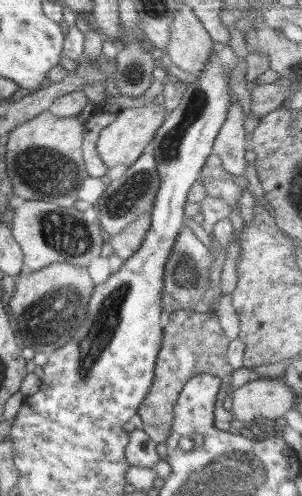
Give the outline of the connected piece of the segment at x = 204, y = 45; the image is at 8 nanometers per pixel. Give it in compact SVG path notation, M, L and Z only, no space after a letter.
M184 1L179 2L169 29L171 37L168 41L167 54L170 55L173 64L186 73L200 74L204 70L205 62L214 54L214 41L190 5Z

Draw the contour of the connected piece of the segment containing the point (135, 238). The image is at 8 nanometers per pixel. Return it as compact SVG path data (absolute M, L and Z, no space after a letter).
M139 212L139 217L120 234L111 236L108 242L123 261L128 260L144 242L151 225L150 212Z

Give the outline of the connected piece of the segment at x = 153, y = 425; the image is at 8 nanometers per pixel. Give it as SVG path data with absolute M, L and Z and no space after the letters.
M177 310L165 322L162 347L160 347L155 362L155 375L150 391L144 397L142 405L138 408L143 426L142 430L156 443L167 442L173 423L173 408L177 402L183 386L194 375L208 373L221 380L221 388L215 406L214 426L220 430L228 431L230 424L235 424L234 416L224 409L224 401L231 392L231 378L233 368L228 363L226 350L229 340L215 312L198 313L191 310Z

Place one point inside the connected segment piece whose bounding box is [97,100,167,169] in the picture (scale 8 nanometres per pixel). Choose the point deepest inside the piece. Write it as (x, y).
(121, 142)

